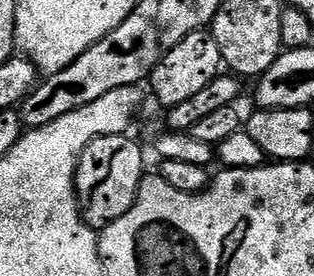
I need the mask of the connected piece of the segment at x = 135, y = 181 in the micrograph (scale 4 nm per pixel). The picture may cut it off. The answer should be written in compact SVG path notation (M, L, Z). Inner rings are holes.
M131 135L99 136L82 154L82 158L76 167L76 198L80 201L80 214L91 228L102 230L108 224L118 222L130 206L134 206L136 195L140 189L140 183L144 181L146 169L144 169L144 152L131 140Z

